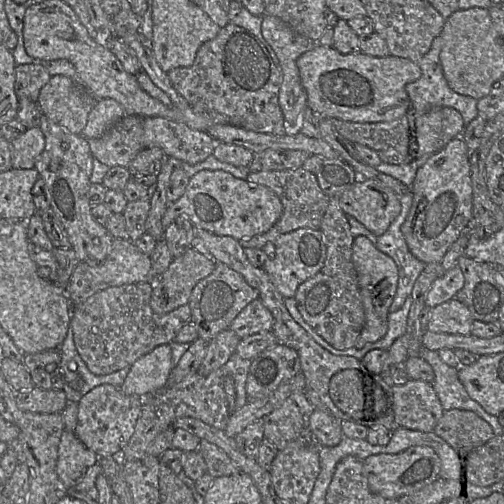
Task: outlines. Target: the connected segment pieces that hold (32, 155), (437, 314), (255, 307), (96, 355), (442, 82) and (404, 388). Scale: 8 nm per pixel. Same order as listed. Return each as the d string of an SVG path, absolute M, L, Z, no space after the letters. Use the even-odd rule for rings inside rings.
M39 128L26 129L16 139L10 141L12 151L12 168L31 169L45 147L44 135Z
M456 297L431 309L428 330L437 333L472 335L474 318Z
M257 298L245 306L230 324L230 329L240 338L262 331L272 331L273 316Z
M139 282L117 287L110 287L96 292L78 305L72 305L68 329L72 329L74 345L87 369L95 375L106 375L130 366L142 356L162 344L173 342L179 330L191 320L189 304L158 315L150 306L153 282Z
M436 37L430 50L418 62L421 77L406 85L411 108L418 113L426 113L435 107L454 108L461 113L467 126L479 115L478 100L462 95L448 85L440 62L442 46L442 37Z
M410 379L405 384L392 385L392 394L398 427L433 432L445 410L430 383Z

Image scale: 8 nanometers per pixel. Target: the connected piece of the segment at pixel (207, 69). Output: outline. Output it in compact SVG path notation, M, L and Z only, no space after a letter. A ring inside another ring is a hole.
M229 22L220 28L215 38L199 48L190 67L175 68L168 72L168 76L173 87L192 109L209 117L213 123L231 124L246 130L274 135L287 134L290 130L279 105L281 72L253 34L240 26Z

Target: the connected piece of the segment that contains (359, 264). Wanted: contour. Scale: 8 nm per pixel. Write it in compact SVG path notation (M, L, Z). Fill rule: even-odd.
M357 236L353 243L353 263L358 274L360 295L365 313L365 324L355 347L362 348L385 336L388 331L390 306L395 298L399 271L395 261L387 254L377 249L365 236Z

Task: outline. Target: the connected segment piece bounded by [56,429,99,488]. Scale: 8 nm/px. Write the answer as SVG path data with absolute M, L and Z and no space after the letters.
M64 429L58 446L56 472L66 488L78 485L87 469L95 464L98 458L82 444L74 432Z

